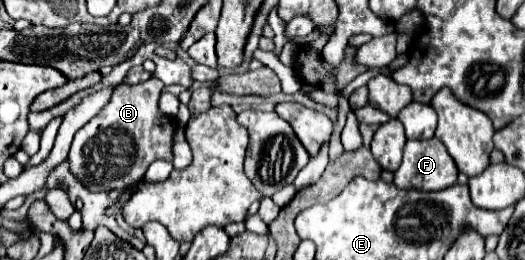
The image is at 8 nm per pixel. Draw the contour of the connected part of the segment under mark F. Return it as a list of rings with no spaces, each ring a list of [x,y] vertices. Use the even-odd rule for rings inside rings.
[[[438,138],[422,142],[408,140],[404,148],[404,160],[394,172],[394,184],[404,190],[416,188],[432,192],[452,186],[456,176],[458,168]]]

